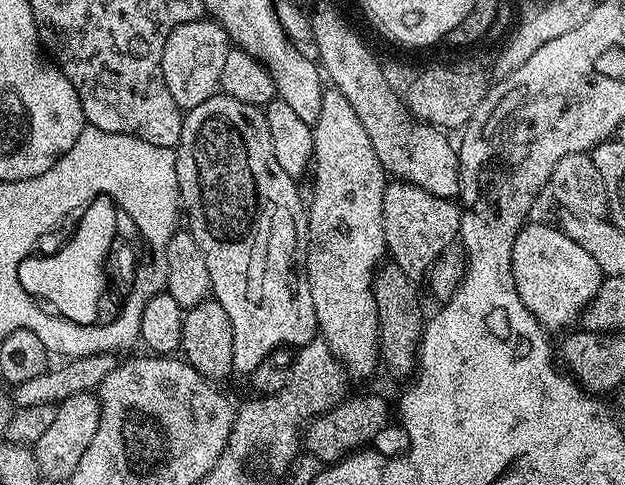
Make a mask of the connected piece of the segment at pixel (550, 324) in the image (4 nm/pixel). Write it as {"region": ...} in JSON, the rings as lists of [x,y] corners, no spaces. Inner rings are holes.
{"region":[[[534,223],[523,224],[516,234],[516,242],[512,246],[512,278],[524,306],[532,310],[543,328],[566,330],[590,305],[604,277],[596,261],[578,243],[572,242],[572,238],[568,238],[561,228],[553,223]]]}

